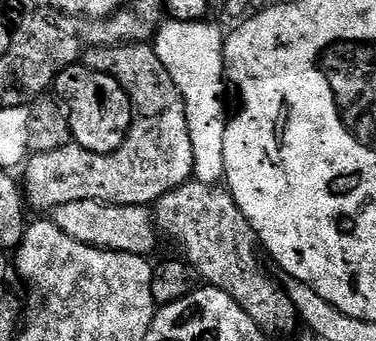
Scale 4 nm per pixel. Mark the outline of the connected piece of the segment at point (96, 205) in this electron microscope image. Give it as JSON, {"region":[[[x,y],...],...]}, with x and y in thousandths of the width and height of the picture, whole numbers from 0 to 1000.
{"region":[[[271,587],[181,592],[141,613],[138,642],[149,663],[160,663],[160,674],[247,727],[293,727],[303,739],[370,745],[399,745],[410,727],[415,633],[383,598],[279,598]]]}

